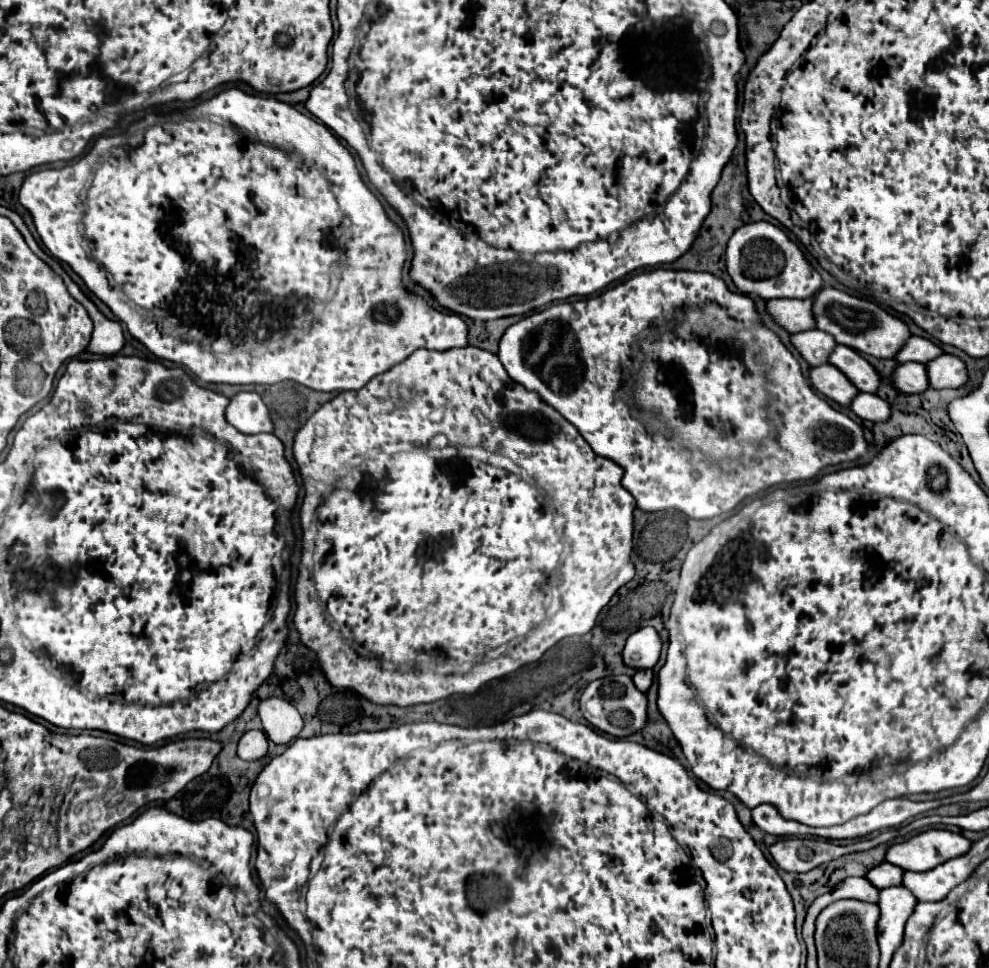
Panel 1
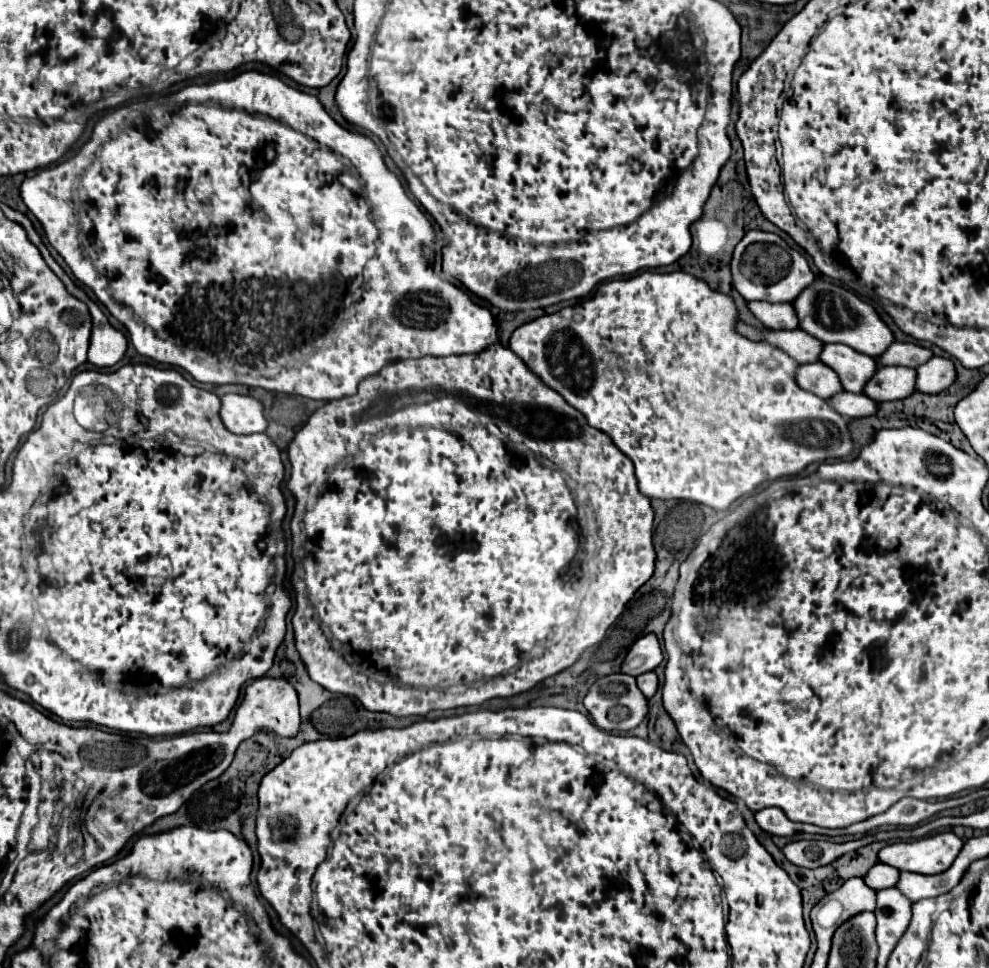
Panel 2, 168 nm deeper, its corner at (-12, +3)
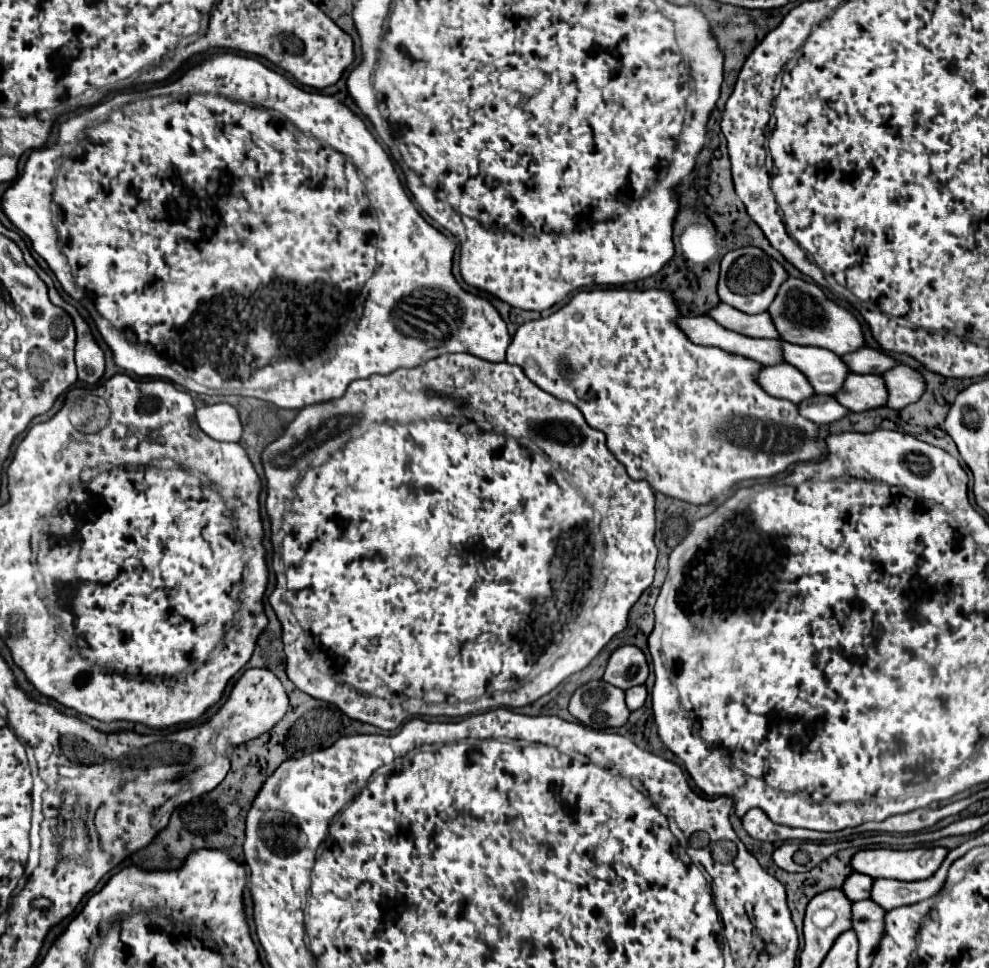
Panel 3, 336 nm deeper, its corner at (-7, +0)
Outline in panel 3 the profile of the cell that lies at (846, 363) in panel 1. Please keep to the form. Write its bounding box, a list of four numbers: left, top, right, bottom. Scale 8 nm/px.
[783,342,851,396]

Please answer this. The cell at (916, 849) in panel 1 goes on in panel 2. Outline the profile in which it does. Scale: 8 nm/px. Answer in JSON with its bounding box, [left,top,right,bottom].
[878,831,964,875]

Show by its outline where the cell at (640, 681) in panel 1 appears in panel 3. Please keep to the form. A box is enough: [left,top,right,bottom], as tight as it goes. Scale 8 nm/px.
[625,684,647,710]

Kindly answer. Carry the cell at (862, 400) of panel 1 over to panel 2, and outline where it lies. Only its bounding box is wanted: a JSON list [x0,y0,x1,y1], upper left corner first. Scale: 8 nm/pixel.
[828,391,876,419]

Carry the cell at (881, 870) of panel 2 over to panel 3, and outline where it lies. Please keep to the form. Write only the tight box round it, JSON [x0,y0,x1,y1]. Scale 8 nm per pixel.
[843,872,873,902]

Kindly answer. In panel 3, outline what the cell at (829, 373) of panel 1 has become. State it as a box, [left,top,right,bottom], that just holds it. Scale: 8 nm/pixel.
[759,364,815,404]

